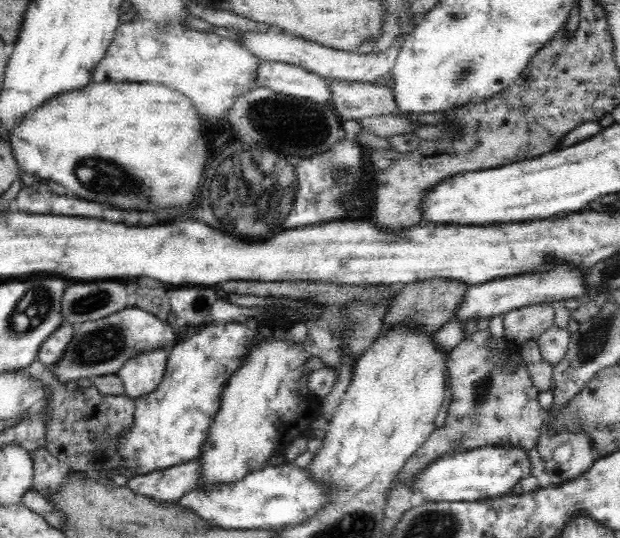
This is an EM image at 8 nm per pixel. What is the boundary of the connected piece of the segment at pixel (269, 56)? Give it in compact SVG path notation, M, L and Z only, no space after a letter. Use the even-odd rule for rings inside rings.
M270 30L264 33L243 33L242 39L240 39L238 43L247 47L252 52L252 55L255 55L262 61L299 65L305 70L317 73L328 82L360 82L374 84L380 78L385 78L391 73L402 42L402 40L394 41L386 51L362 54L357 50L340 51L339 49L332 49L303 37L286 33L280 34L278 30Z

